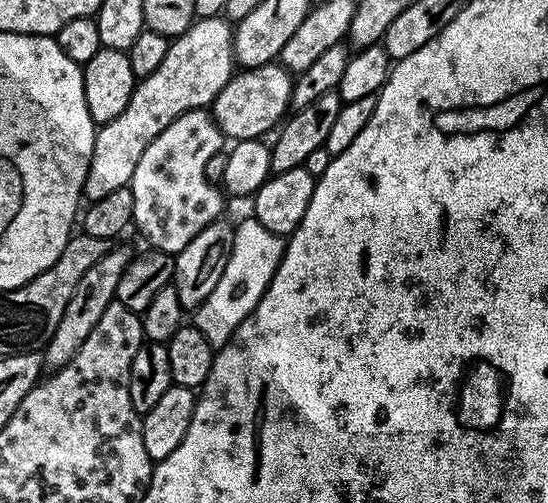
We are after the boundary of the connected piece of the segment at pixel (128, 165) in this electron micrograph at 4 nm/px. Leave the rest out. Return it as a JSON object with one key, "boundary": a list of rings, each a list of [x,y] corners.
{"boundary":[[[222,17],[195,18],[193,25],[171,42],[162,64],[148,73],[148,77],[135,82],[132,97],[128,105],[124,105],[124,113],[112,117],[112,121],[95,130],[88,177],[82,186],[83,196],[95,203],[115,189],[129,187],[132,173],[136,173],[136,165],[140,157],[144,157],[144,149],[148,149],[148,145],[152,145],[152,141],[156,141],[156,137],[160,137],[176,117],[209,108],[235,71],[231,24]]]}

